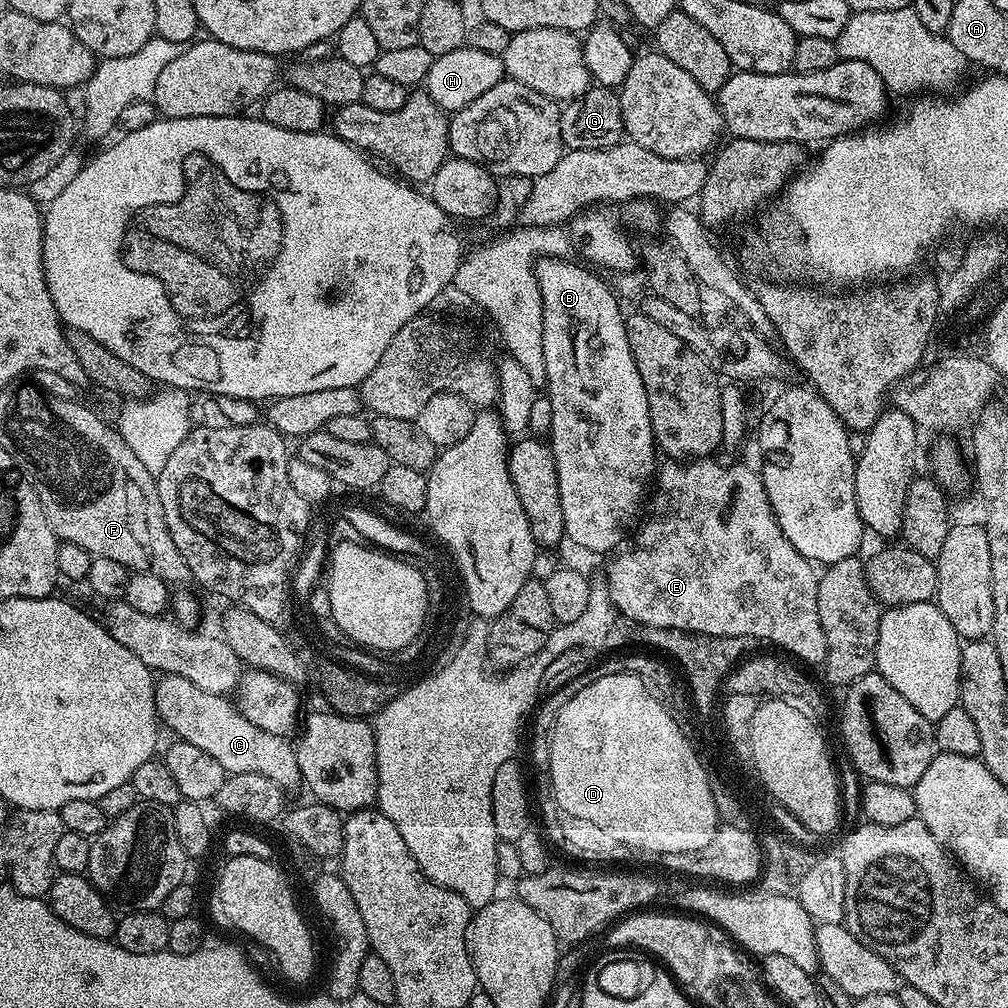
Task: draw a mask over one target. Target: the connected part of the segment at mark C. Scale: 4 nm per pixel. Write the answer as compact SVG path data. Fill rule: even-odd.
M161 675L155 686L159 723L172 728L173 737L194 742L194 746L199 746L216 761L222 762L225 773L253 772L284 786L301 783L295 747L285 737L258 730L258 726L247 720L227 695L210 694L194 686L190 678L181 676Z

